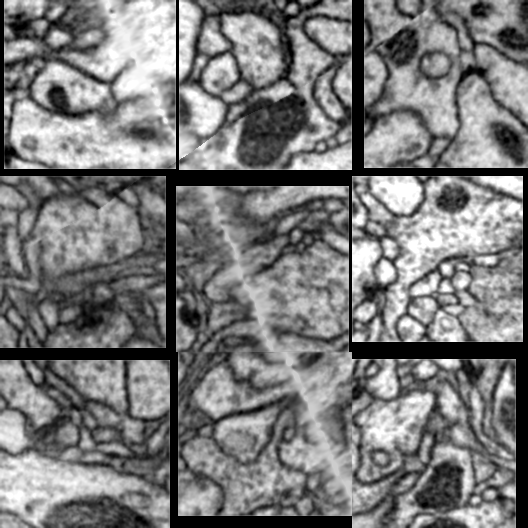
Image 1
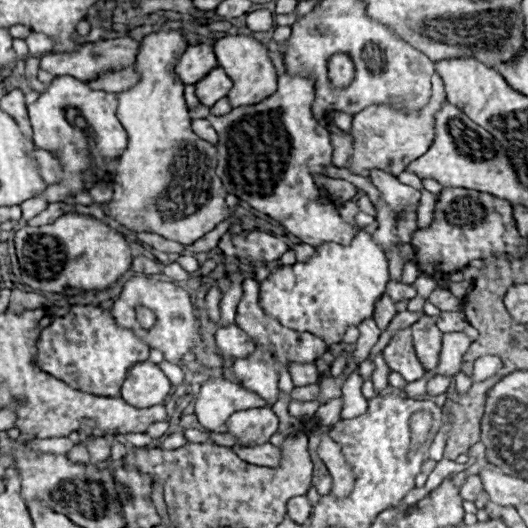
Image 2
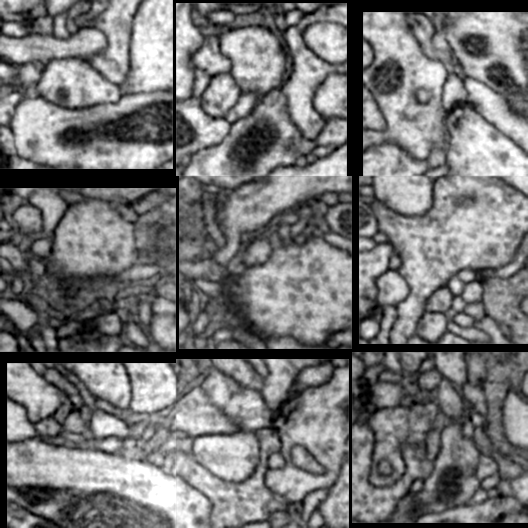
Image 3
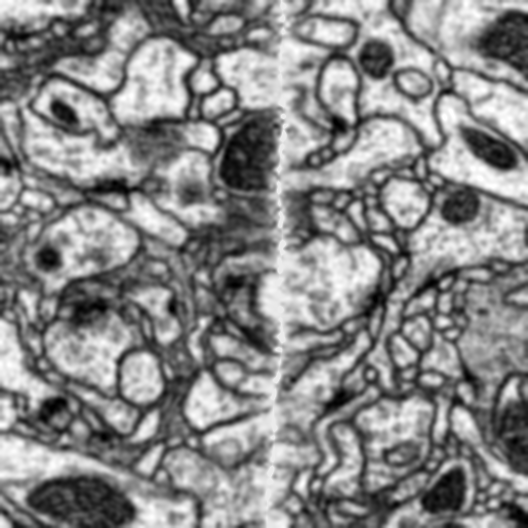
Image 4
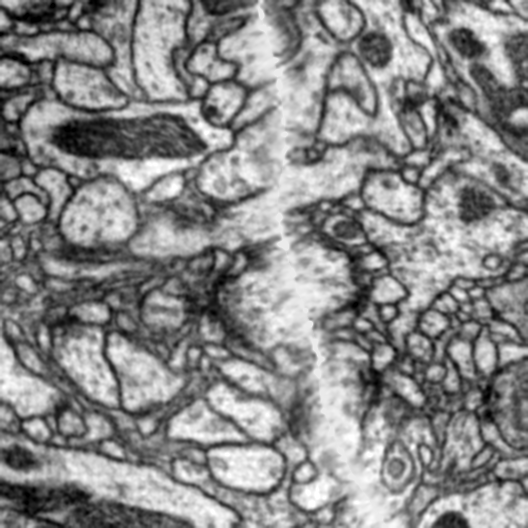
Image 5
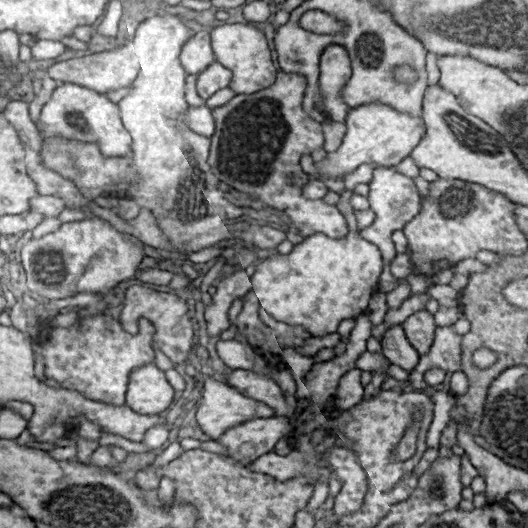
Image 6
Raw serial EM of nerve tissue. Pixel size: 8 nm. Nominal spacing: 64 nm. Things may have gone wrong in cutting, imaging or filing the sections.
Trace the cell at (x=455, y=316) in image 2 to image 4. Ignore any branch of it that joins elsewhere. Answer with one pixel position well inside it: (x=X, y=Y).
(x=441, y=322)

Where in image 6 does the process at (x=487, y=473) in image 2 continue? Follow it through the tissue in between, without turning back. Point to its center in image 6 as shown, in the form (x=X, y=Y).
(x=501, y=480)

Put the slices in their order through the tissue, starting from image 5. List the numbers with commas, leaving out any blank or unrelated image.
5, 3, 1, 4, 6, 2

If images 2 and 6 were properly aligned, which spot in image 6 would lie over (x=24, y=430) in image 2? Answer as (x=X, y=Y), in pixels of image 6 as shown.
(x=29, y=439)

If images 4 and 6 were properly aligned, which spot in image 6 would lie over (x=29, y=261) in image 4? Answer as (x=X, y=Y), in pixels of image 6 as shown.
(x=32, y=270)

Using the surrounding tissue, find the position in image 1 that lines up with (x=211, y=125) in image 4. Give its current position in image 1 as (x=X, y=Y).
(x=210, y=98)

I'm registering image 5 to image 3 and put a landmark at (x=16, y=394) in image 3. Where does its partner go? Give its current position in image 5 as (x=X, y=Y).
(x=0, y=386)

